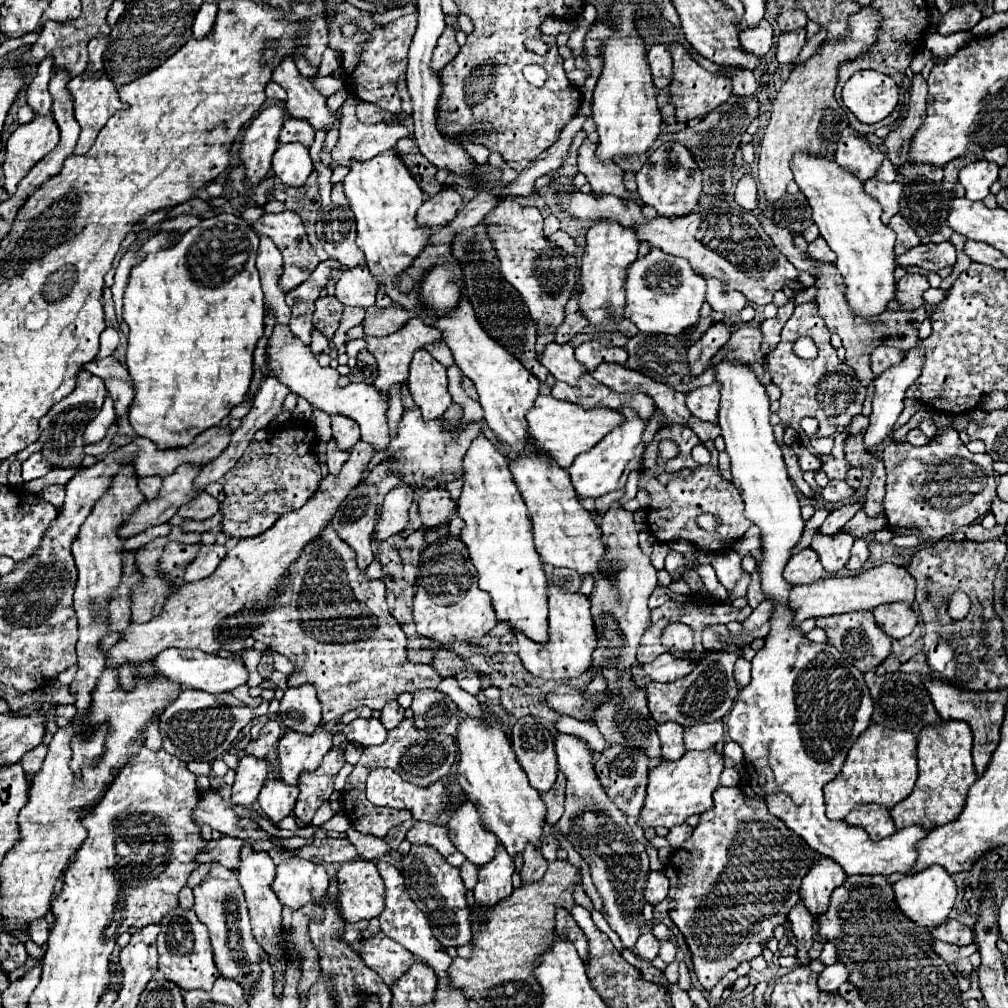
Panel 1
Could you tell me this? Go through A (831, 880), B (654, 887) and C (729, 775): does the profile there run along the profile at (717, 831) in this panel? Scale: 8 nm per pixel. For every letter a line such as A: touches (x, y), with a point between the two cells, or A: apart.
A: touches (806, 874)
B: touches (668, 881)
C: touches (730, 786)

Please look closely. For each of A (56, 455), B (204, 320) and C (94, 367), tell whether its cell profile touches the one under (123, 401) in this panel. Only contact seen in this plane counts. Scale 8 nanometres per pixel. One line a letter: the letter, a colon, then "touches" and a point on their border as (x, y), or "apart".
A: touches (105, 386)
B: touches (132, 400)
C: touches (120, 379)

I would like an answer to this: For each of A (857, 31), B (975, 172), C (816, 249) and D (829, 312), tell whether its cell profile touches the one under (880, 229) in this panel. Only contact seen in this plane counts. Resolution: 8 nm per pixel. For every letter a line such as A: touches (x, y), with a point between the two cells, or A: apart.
A: touches (810, 155)
B: apart
C: touches (829, 247)
D: touches (846, 300)

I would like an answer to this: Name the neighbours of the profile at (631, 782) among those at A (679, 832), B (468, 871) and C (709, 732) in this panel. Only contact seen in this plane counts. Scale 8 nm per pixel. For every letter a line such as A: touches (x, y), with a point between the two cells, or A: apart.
A: apart
B: apart
C: apart

